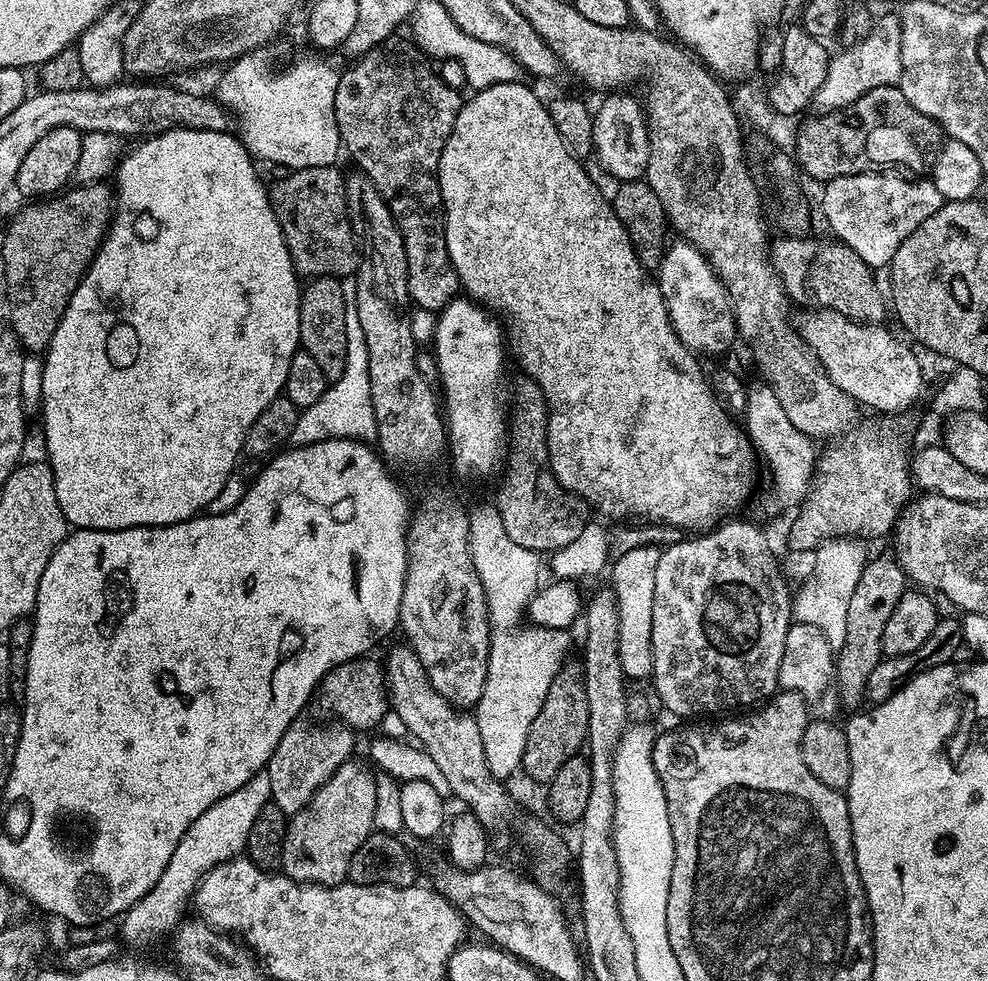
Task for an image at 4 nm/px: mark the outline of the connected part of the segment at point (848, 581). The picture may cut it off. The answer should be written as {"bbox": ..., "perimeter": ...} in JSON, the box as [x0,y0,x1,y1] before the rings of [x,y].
{"bbox":[792,539,866,650],"perimeter":[[[835,539],[825,541],[816,548],[814,557],[816,565],[812,572],[816,580],[808,580],[795,593],[792,602],[793,617],[801,624],[818,626],[826,636],[826,642],[835,650],[842,646],[846,639],[846,609],[850,607],[850,597],[854,594],[854,586],[858,586],[858,578],[864,569],[866,555],[860,548],[843,548],[843,543]]]}

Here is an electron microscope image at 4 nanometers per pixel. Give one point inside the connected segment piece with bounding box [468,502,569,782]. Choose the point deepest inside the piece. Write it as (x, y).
(522, 662)

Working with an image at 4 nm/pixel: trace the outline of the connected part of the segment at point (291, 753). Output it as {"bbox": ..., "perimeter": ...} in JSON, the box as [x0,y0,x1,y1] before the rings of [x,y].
{"bbox":[265,724,356,816],"perimeter":[[[341,724],[333,725],[330,728],[288,728],[268,759],[265,772],[270,778],[271,803],[278,805],[284,815],[293,816],[300,812],[334,771],[353,757],[356,744],[353,729]]]}

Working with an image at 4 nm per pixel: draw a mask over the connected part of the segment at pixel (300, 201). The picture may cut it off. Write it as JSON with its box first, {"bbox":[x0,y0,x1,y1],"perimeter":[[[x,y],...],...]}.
{"bbox":[270,166,361,278],"perimeter":[[[315,166],[314,169],[298,169],[289,171],[285,180],[280,180],[271,185],[270,199],[274,214],[284,227],[286,246],[290,250],[292,264],[297,273],[304,278],[315,278],[318,276],[334,276],[337,278],[348,278],[359,269],[361,255],[358,251],[358,241],[352,232],[352,223],[348,217],[346,206],[346,179],[345,173],[339,172],[336,166]]]}

